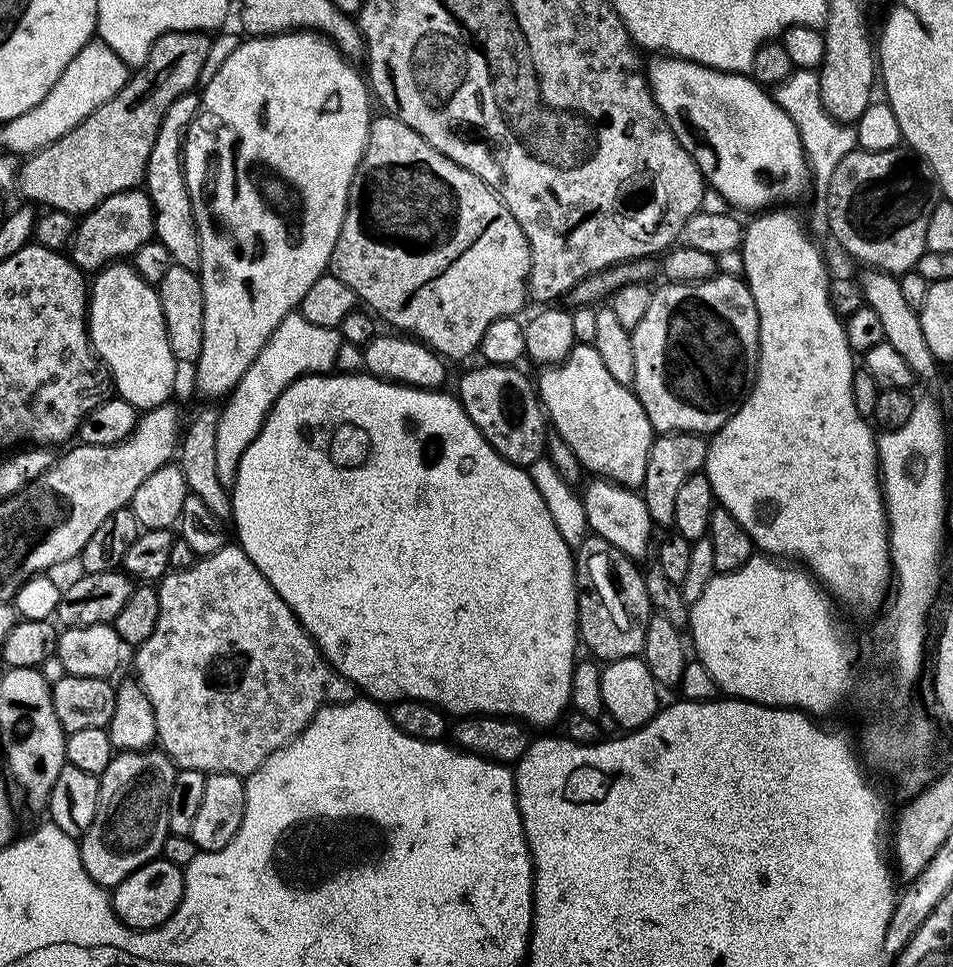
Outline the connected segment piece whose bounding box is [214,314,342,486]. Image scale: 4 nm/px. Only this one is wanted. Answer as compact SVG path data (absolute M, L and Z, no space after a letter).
M299 314L282 318L274 334L270 334L266 346L262 346L258 358L254 358L246 374L242 374L227 397L228 405L219 409L214 446L218 457L218 478L225 486L231 486L236 480L242 454L246 454L250 442L254 442L254 438L260 433L269 410L279 396L301 376L331 373L335 369L332 367L336 364L340 348L342 349L342 341L337 329L314 326L314 322Z

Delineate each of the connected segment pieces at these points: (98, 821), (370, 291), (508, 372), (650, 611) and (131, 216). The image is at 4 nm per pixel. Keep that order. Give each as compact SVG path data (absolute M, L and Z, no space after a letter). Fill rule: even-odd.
M158 748L121 751L106 766L100 776L99 808L95 812L94 822L79 841L83 868L97 885L103 888L116 887L134 870L140 869L163 853L161 850L170 838L168 810L176 787L177 773L176 764Z
M380 114L368 125L368 145L364 147L364 153L360 159L360 165L352 175L352 181L348 187L348 205L342 218L342 228L338 234L338 240L332 251L332 257L328 263L328 272L336 276L350 290L354 290L357 301L369 304L367 307L381 321L393 324L393 329L404 334L411 334L427 344L433 352L440 353L441 357L452 360L464 360L471 352L475 353L482 342L482 334L486 334L486 326L490 326L492 320L503 316L516 316L519 308L523 306L524 299L529 299L528 271L532 265L532 255L528 249L528 239L522 234L514 214L504 205L497 193L493 192L483 180L478 179L470 170L450 162L446 154L434 150L430 142L426 142L410 126L396 119L391 114Z
M488 364L483 367L470 369L460 380L458 399L464 407L464 413L489 449L511 464L532 464L545 455L550 435L546 413L533 381L531 384L516 366Z
M589 534L580 541L574 559L583 583L585 580L592 587L593 594L600 599L596 604L596 620L600 624L588 624L592 620L588 613L592 604L584 599L579 601L578 636L583 647L585 644L593 652L589 653L600 662L639 657L644 651L646 626L654 615L654 609L644 585L644 572L638 567L637 561L622 554L618 546L610 546L606 538L595 534Z
M135 188L106 198L77 223L70 242L71 259L81 271L94 274L109 262L131 257L155 237L155 211L145 189Z

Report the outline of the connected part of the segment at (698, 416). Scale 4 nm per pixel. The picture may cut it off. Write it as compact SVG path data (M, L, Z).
M717 274L711 280L700 280L696 284L665 283L664 288L656 288L652 293L652 301L646 309L646 315L638 326L631 329L632 346L634 352L634 378L632 384L636 397L642 402L646 414L650 418L653 429L657 433L666 432L694 432L697 434L711 434L728 421L740 408L752 389L752 382L756 379L756 360L760 357L760 323L758 310L754 306L754 298L750 294L747 283L739 276L724 276Z

